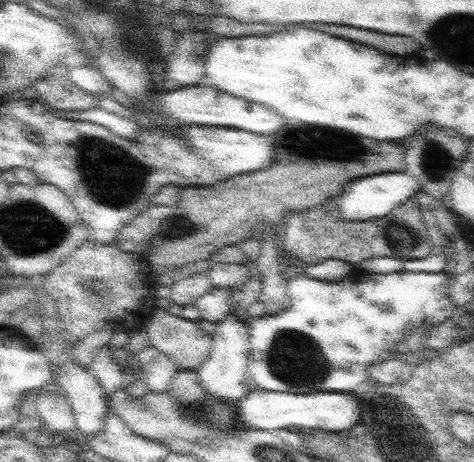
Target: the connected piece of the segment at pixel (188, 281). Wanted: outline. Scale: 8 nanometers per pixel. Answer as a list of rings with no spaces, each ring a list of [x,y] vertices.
[[[208,270],[183,278],[171,286],[170,302],[180,306],[196,304],[207,292],[213,289],[212,279]]]

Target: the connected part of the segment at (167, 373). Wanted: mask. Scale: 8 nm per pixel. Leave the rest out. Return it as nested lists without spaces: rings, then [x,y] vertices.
[[[150,344],[134,355],[132,361],[142,371],[144,382],[154,394],[168,392],[179,372],[172,357],[162,354],[160,350]]]

